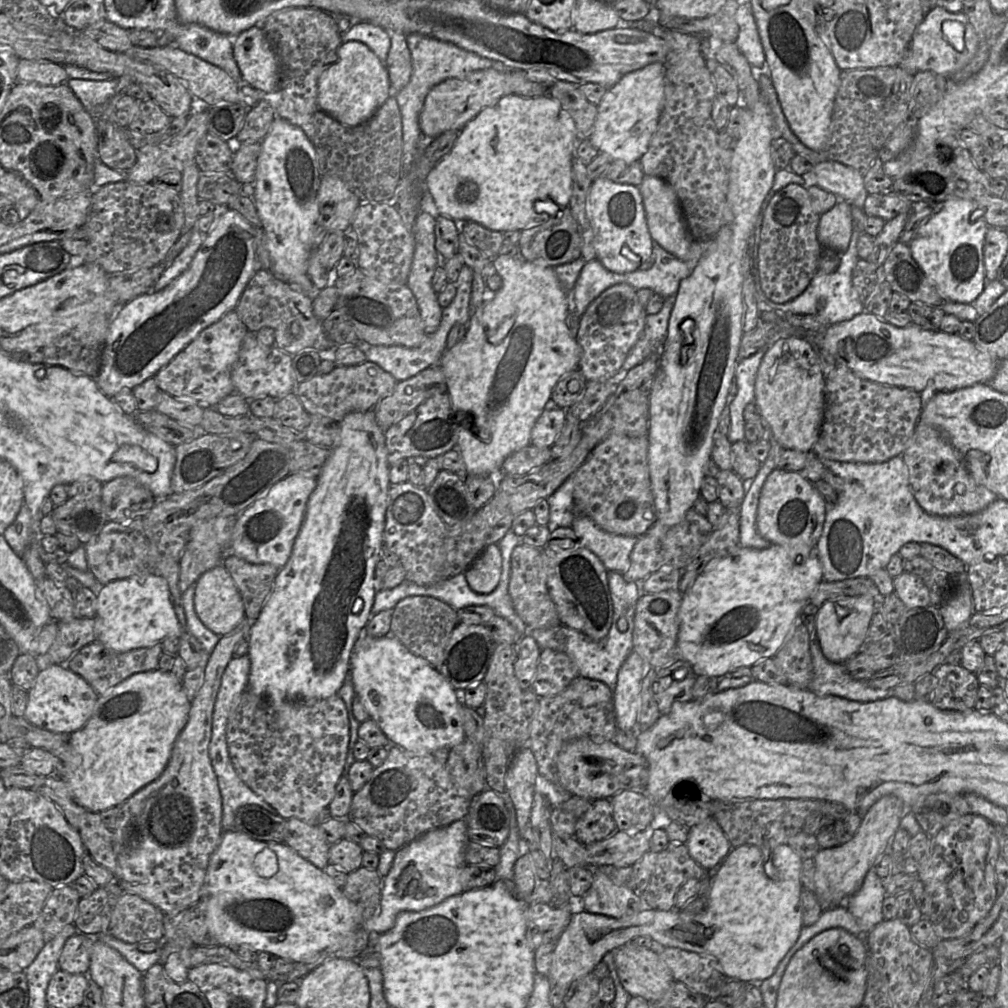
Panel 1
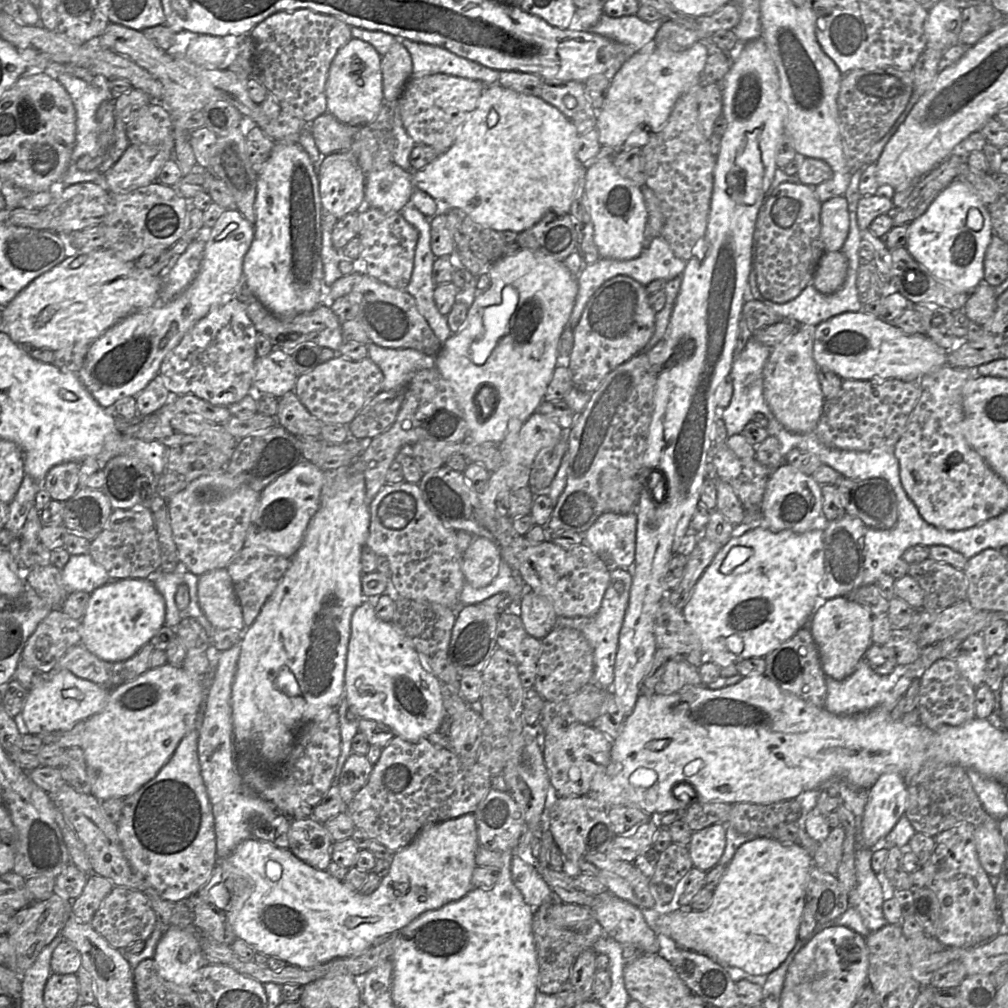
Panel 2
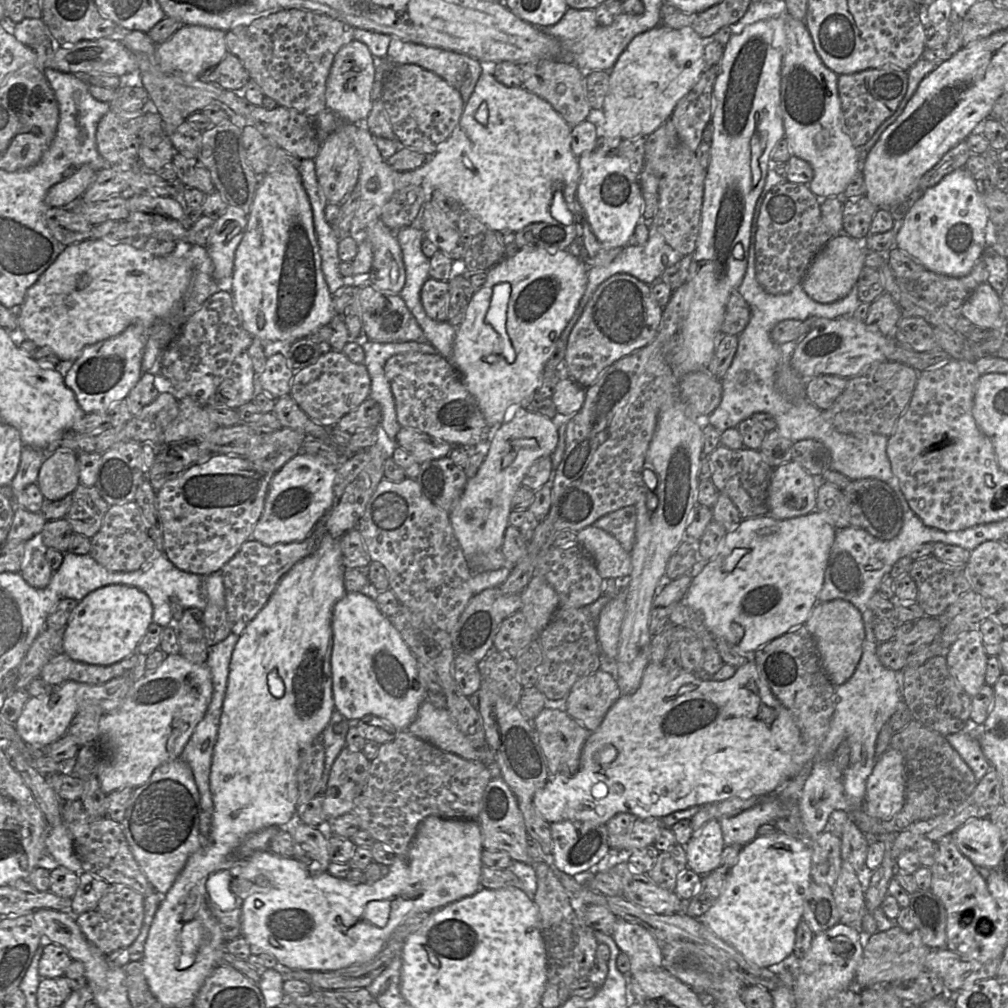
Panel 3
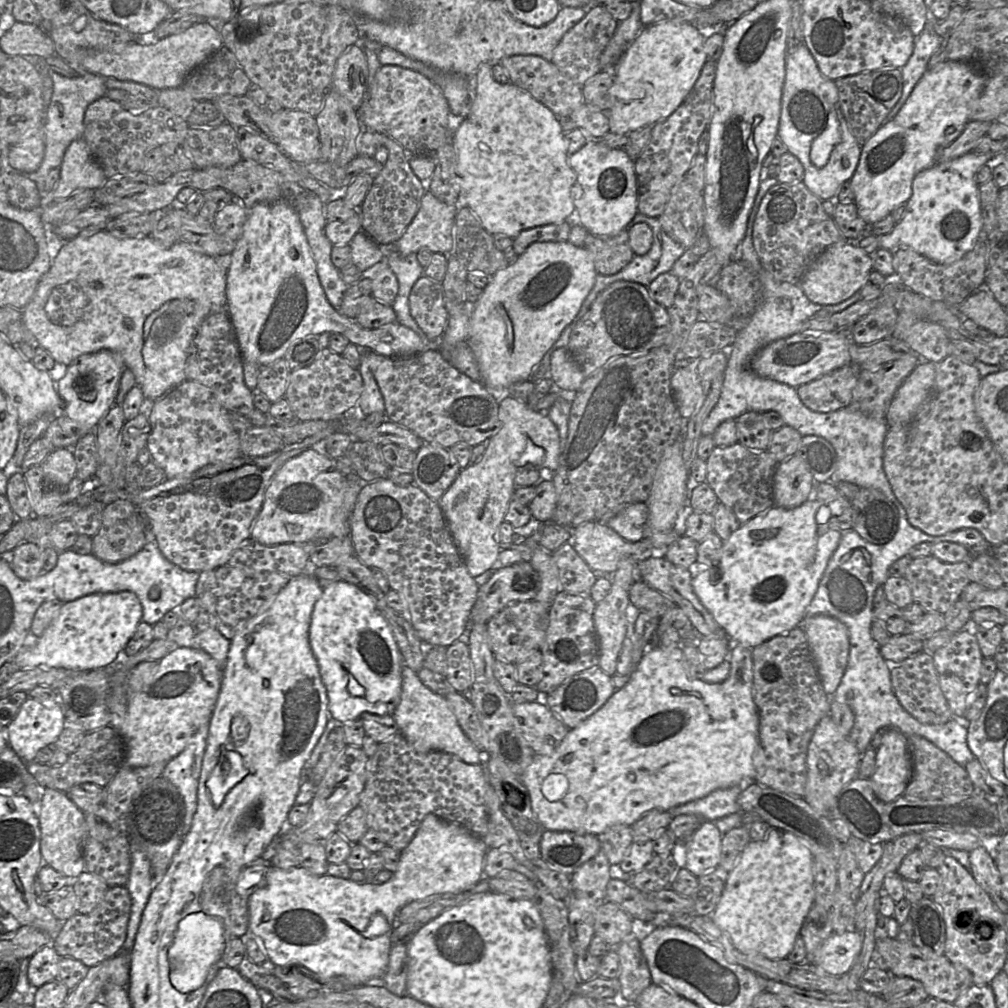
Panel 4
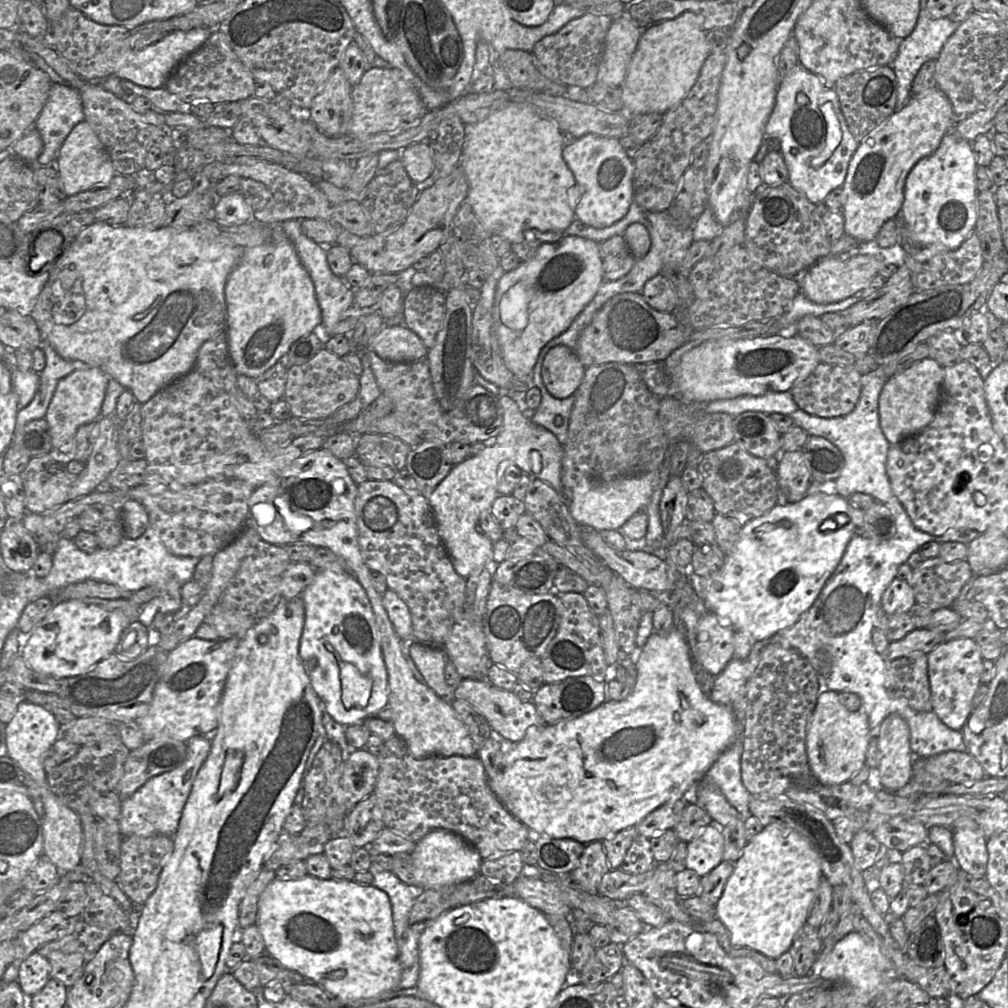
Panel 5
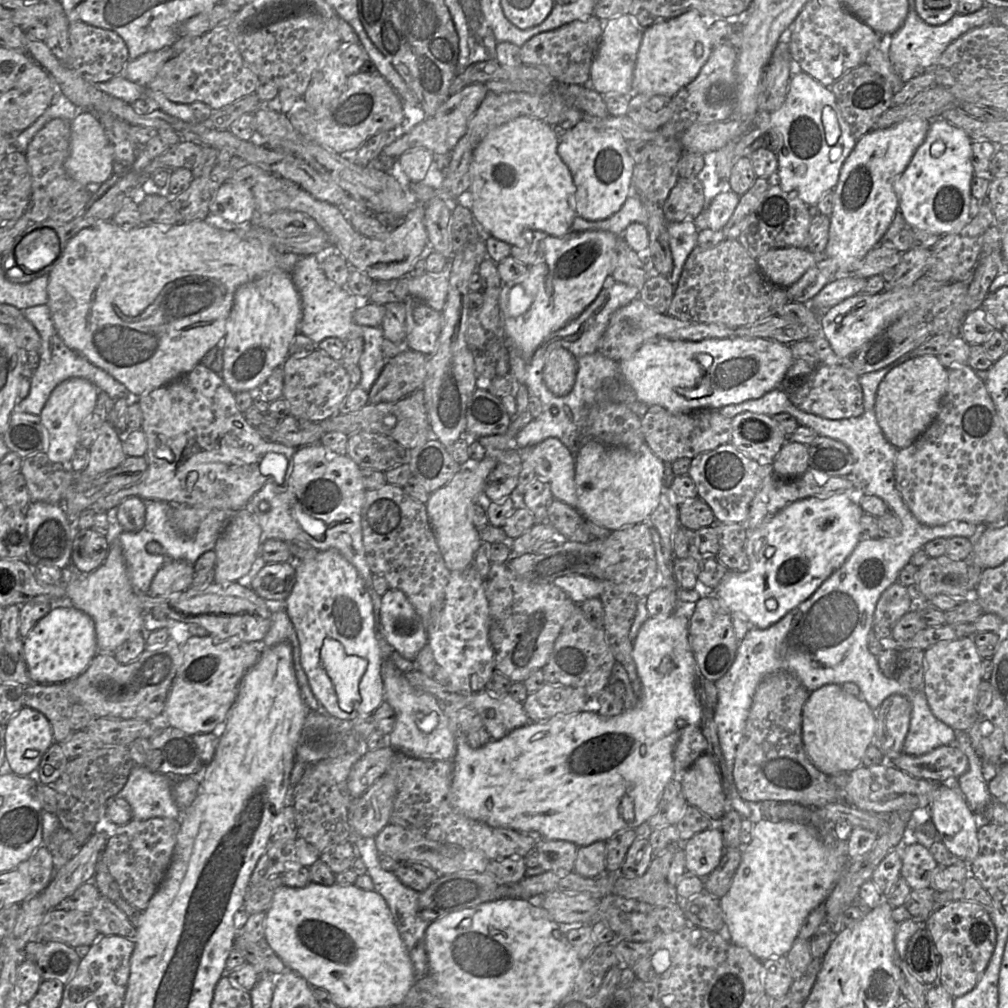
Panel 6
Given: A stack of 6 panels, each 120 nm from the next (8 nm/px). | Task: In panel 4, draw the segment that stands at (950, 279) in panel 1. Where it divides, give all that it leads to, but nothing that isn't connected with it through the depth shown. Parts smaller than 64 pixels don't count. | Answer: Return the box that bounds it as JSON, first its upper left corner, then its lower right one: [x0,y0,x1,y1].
[877,151,992,264]

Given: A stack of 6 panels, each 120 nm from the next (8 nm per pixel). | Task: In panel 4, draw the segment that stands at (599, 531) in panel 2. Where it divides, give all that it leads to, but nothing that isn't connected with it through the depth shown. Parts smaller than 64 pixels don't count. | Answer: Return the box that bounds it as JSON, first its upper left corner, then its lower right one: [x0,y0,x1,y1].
[606,502,648,543]

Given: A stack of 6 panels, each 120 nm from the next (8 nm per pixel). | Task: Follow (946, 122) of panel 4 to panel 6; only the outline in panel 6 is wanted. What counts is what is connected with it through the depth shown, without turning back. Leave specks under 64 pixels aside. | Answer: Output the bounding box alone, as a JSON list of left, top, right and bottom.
[824,116,930,280]

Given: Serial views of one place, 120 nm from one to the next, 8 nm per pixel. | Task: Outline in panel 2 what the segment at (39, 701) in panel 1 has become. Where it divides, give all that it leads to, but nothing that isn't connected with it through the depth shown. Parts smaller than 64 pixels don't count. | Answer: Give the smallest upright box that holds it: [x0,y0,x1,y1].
[21,670,110,735]

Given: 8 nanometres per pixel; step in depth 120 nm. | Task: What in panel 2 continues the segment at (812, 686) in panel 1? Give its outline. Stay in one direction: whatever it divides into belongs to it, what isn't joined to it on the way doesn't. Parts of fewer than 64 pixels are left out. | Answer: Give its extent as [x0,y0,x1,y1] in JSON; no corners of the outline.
[825,657,898,715]

